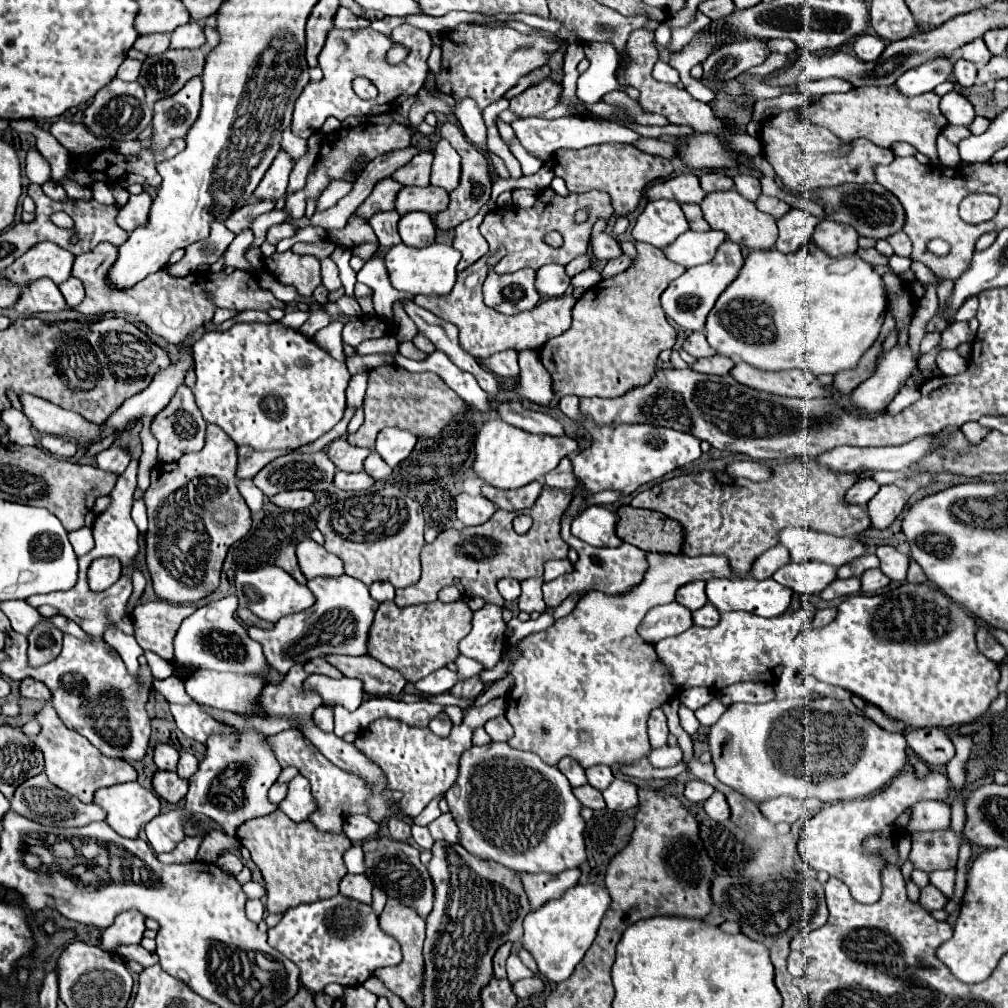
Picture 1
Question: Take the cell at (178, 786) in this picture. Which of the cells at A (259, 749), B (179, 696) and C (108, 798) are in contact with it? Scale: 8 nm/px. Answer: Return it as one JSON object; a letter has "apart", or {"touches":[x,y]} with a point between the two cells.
{"A":{"touches":[186,792]},"B":"apart","C":{"touches":[155,793]}}

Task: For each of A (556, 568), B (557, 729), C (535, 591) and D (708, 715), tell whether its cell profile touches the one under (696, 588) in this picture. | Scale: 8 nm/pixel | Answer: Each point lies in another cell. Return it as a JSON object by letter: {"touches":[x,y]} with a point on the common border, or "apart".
{"A":"apart","B":{"touches":[686,584]},"C":"apart","D":"apart"}

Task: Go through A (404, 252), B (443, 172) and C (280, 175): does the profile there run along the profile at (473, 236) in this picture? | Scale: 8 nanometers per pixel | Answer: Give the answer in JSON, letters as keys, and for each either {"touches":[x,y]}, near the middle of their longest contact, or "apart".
{"A":{"touches":[460,255]},"B":"apart","C":"apart"}

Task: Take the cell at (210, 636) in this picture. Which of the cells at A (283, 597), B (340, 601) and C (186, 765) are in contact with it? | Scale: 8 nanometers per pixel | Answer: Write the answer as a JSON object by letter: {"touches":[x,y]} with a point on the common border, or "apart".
{"A":{"touches":[237,598]},"B":{"touches":[262,649]},"C":"apart"}

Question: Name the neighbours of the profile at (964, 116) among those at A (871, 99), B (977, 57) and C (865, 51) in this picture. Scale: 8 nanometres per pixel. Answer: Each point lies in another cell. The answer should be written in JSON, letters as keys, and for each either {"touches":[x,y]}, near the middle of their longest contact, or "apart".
{"A":{"touches":[942,112]},"B":"apart","C":"apart"}

